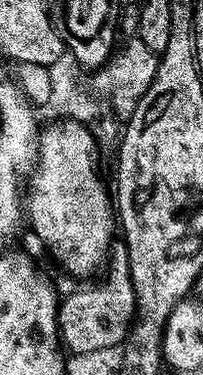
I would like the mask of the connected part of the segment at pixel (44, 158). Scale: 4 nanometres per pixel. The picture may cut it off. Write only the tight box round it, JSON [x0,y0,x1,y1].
[26,120,116,277]

